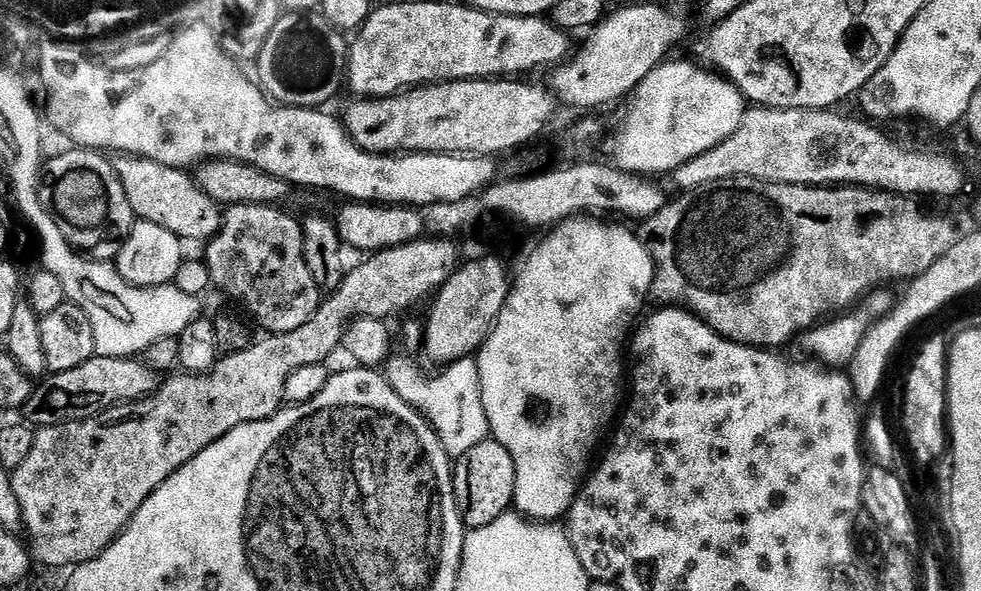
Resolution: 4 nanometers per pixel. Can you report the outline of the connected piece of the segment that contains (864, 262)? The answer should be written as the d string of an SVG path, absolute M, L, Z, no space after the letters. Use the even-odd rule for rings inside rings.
M736 176L733 180L720 180L717 184L709 184L707 188L701 188L699 191L688 190L680 197L669 199L668 204L662 210L658 212L655 217L654 223L652 223L649 231L652 232L653 238L655 238L655 253L652 256L652 262L656 265L656 276L652 279L652 291L650 293L651 299L657 300L657 305L660 306L679 306L681 309L687 310L700 317L705 324L709 324L713 330L719 334L719 336L725 336L727 340L732 340L736 344L744 344L747 348L763 348L765 350L780 350L780 347L791 338L792 335L803 333L805 330L813 327L817 322L823 321L829 314L843 313L845 310L851 309L852 304L860 295L863 294L867 288L872 288L876 283L884 284L887 280L904 280L903 282L911 281L913 278L922 275L924 272L930 270L932 266L950 248L958 239L958 233L956 228L948 220L942 220L938 216L927 216L922 209L919 208L919 203L913 202L911 199L903 196L893 196L891 192L882 192L879 190L873 190L871 188L862 188L859 186L809 186L806 184L771 184L765 180L755 180L754 178L746 178L745 176Z

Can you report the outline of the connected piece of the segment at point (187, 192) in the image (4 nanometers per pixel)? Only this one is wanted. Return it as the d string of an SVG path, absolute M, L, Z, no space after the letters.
M117 155L114 160L116 173L130 198L134 214L146 222L166 226L170 234L185 242L201 240L207 242L215 236L222 225L222 208L213 201L183 168L162 166L139 156Z

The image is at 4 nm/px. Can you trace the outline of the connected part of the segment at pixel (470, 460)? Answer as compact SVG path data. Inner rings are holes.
M491 438L474 446L463 458L457 459L456 481L451 481L451 491L456 492L458 510L468 530L483 530L513 507L516 499L516 467L510 450Z

